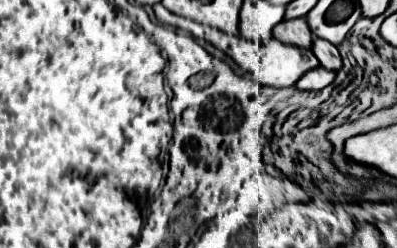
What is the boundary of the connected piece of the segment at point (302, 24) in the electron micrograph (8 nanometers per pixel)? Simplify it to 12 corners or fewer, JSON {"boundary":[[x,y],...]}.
{"boundary":[[305,17],[281,21],[273,37],[297,47],[313,43]]}

